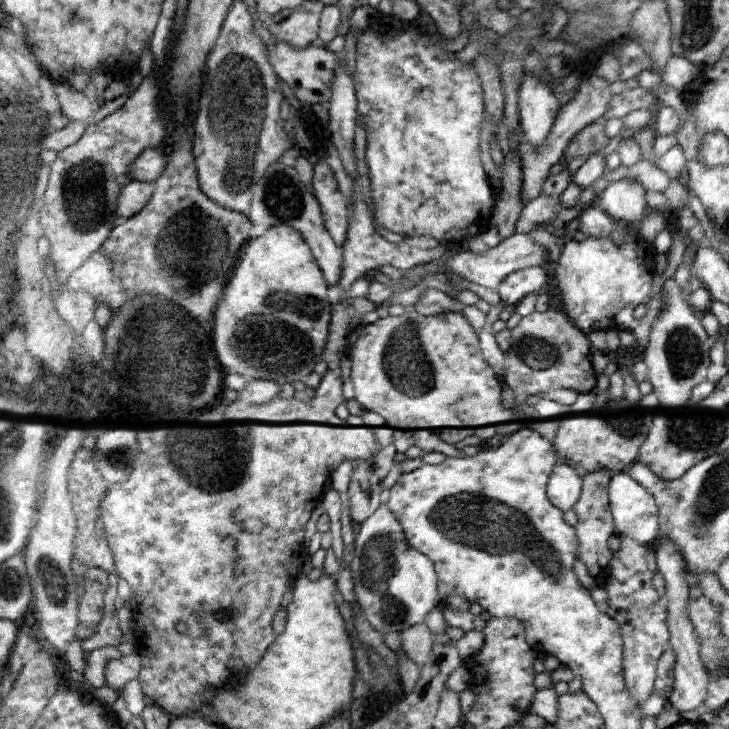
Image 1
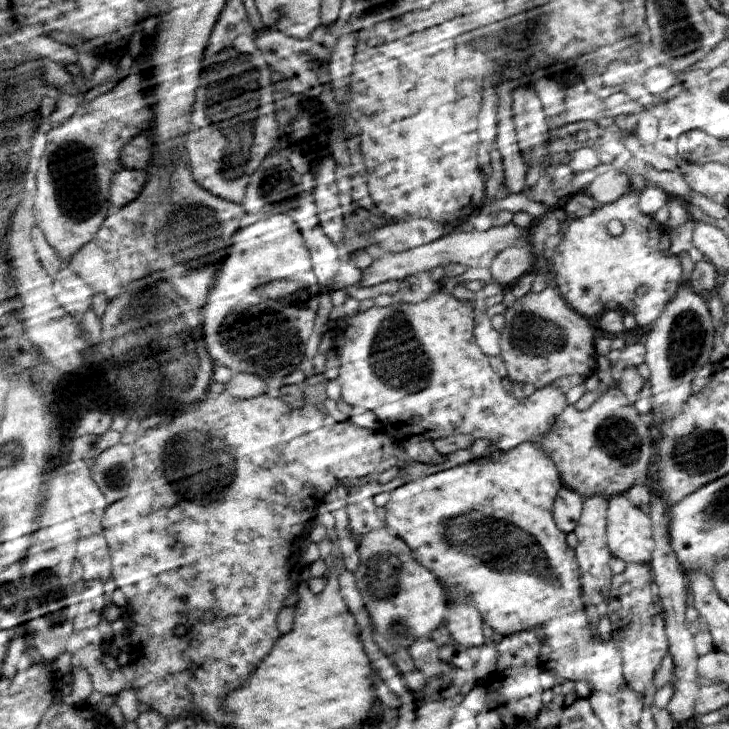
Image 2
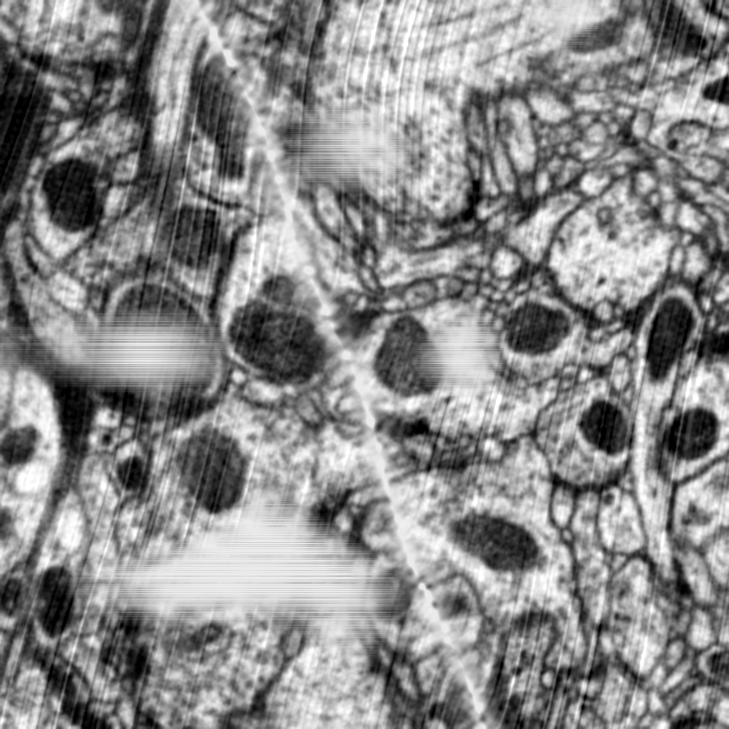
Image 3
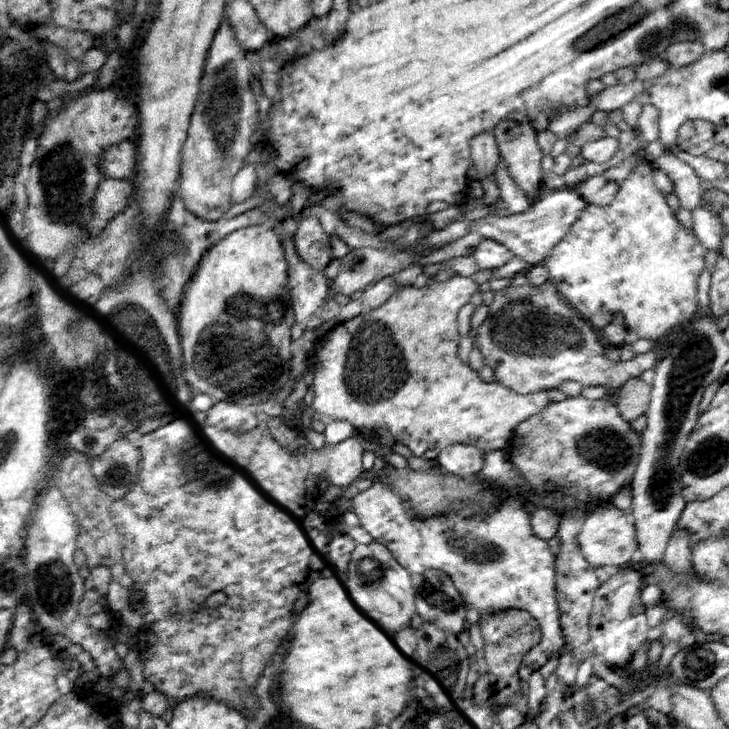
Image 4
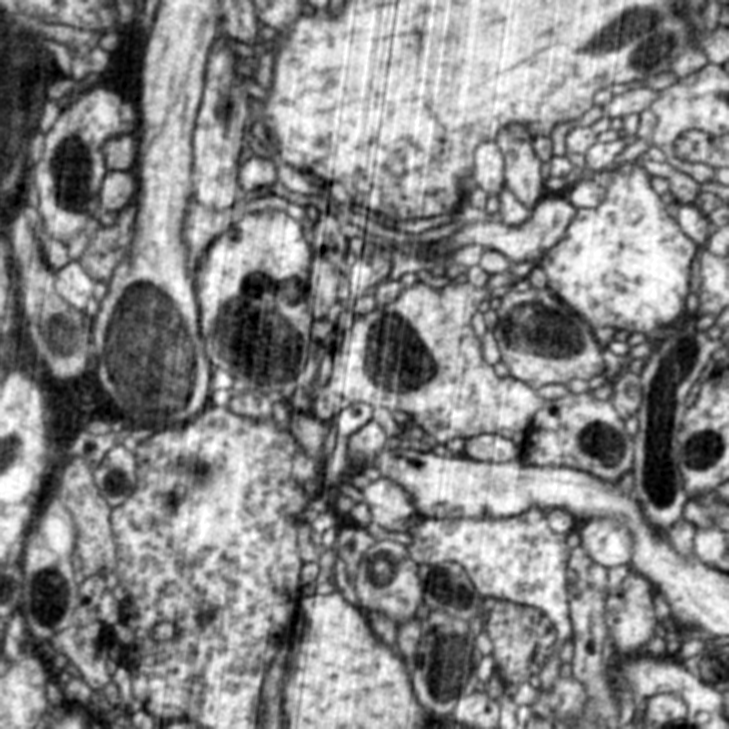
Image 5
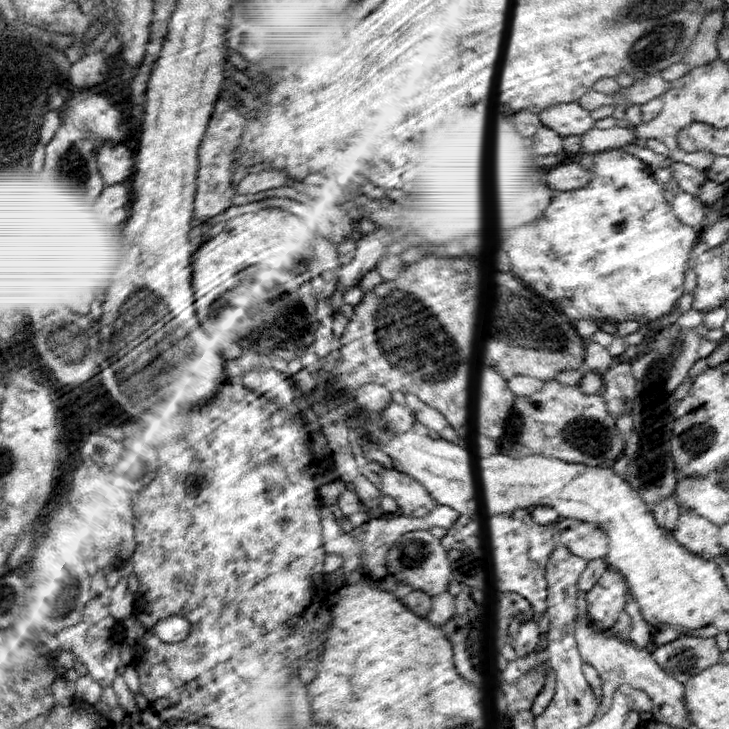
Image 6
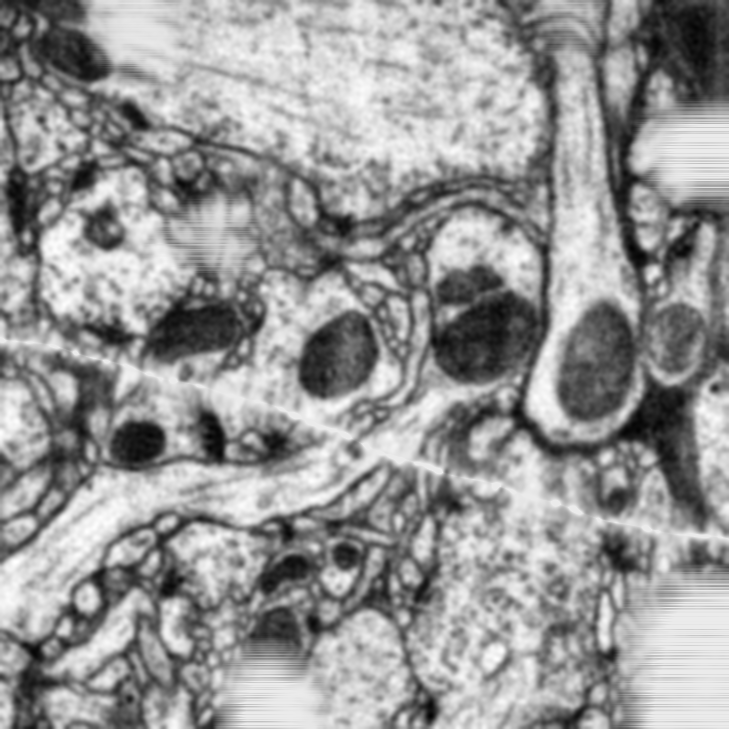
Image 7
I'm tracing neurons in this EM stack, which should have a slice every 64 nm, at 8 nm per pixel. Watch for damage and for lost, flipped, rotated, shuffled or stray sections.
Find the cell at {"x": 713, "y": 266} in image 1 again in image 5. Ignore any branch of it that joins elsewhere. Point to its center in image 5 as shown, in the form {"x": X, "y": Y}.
{"x": 698, "y": 228}

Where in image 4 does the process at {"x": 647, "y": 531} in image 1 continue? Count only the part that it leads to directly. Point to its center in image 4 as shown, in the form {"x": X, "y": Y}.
{"x": 608, "y": 540}

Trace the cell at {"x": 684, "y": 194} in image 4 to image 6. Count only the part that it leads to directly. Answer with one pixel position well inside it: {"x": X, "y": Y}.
{"x": 690, "y": 181}

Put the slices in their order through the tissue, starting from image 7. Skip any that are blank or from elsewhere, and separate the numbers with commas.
7, 6, 5, 4, 3, 2, 1

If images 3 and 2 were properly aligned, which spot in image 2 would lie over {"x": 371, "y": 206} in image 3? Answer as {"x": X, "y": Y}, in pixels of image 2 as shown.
{"x": 370, "y": 211}

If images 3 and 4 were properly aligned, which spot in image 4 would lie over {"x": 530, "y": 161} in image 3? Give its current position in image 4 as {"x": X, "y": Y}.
{"x": 536, "y": 162}

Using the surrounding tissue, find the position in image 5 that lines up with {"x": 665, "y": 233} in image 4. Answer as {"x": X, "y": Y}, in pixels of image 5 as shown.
{"x": 654, "y": 233}

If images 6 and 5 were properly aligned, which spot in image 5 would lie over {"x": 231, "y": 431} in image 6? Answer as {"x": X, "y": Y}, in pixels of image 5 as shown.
{"x": 209, "y": 456}

